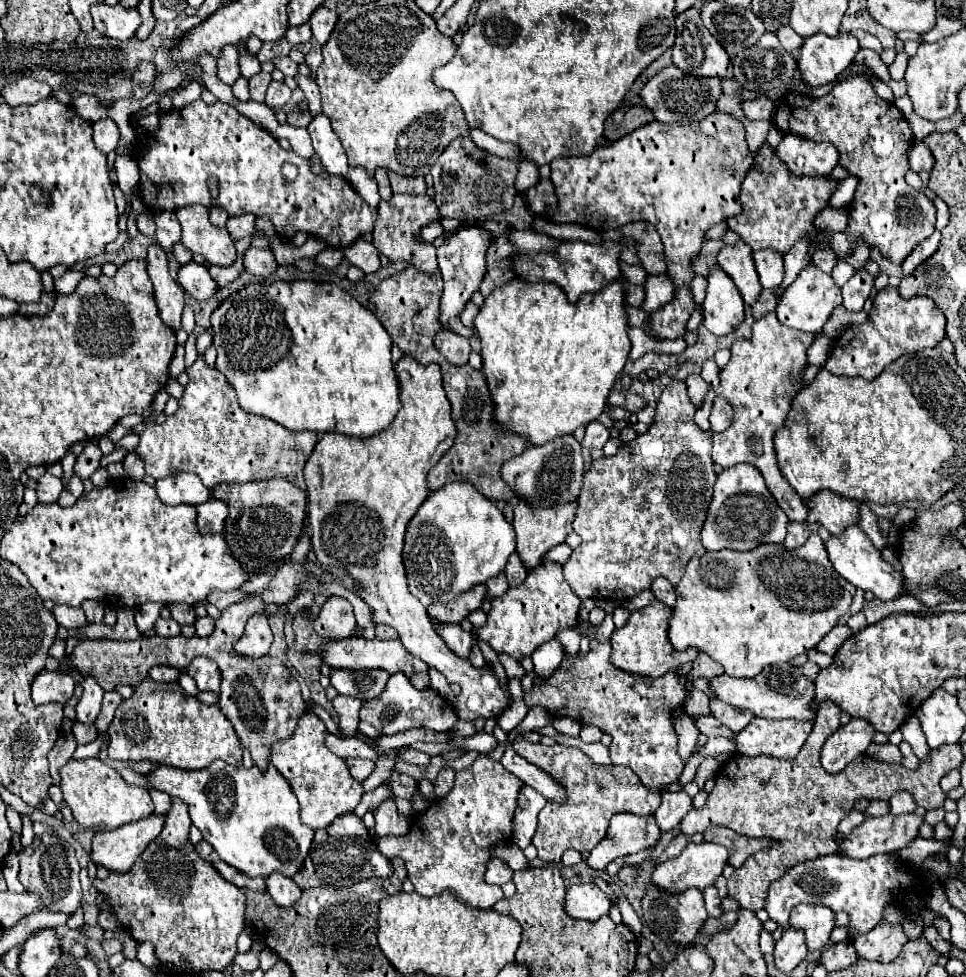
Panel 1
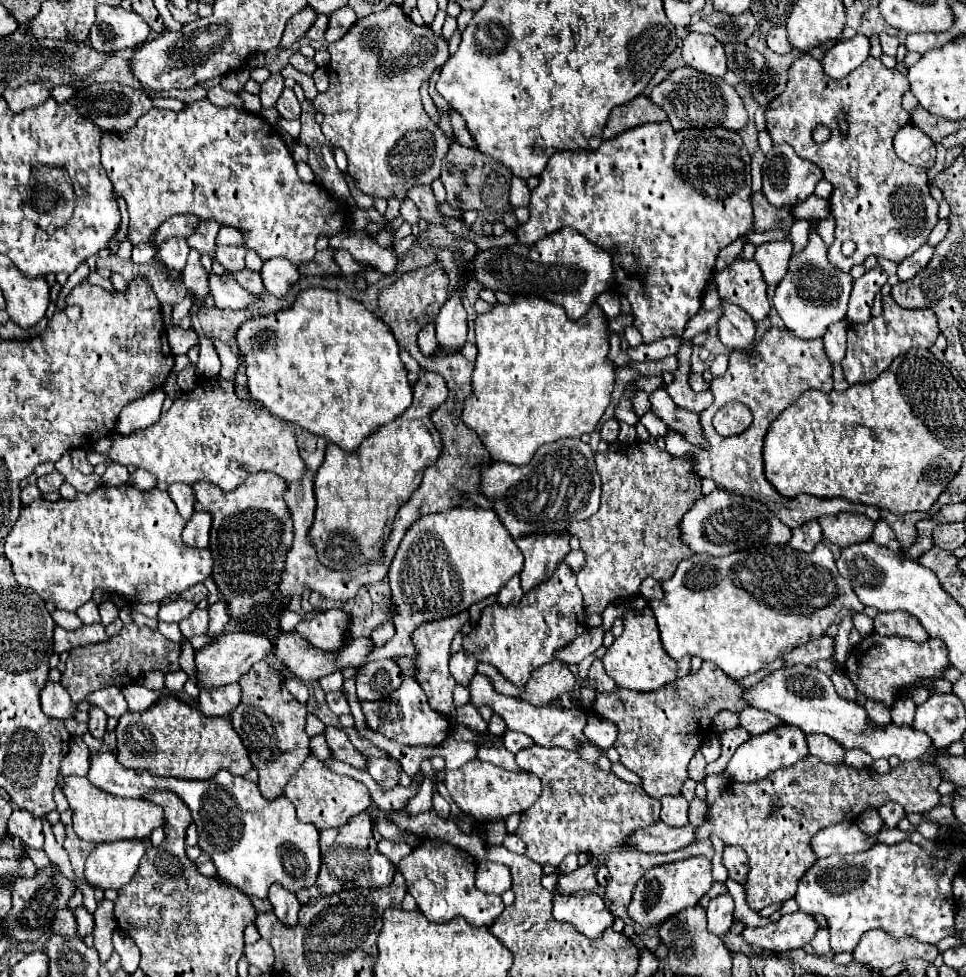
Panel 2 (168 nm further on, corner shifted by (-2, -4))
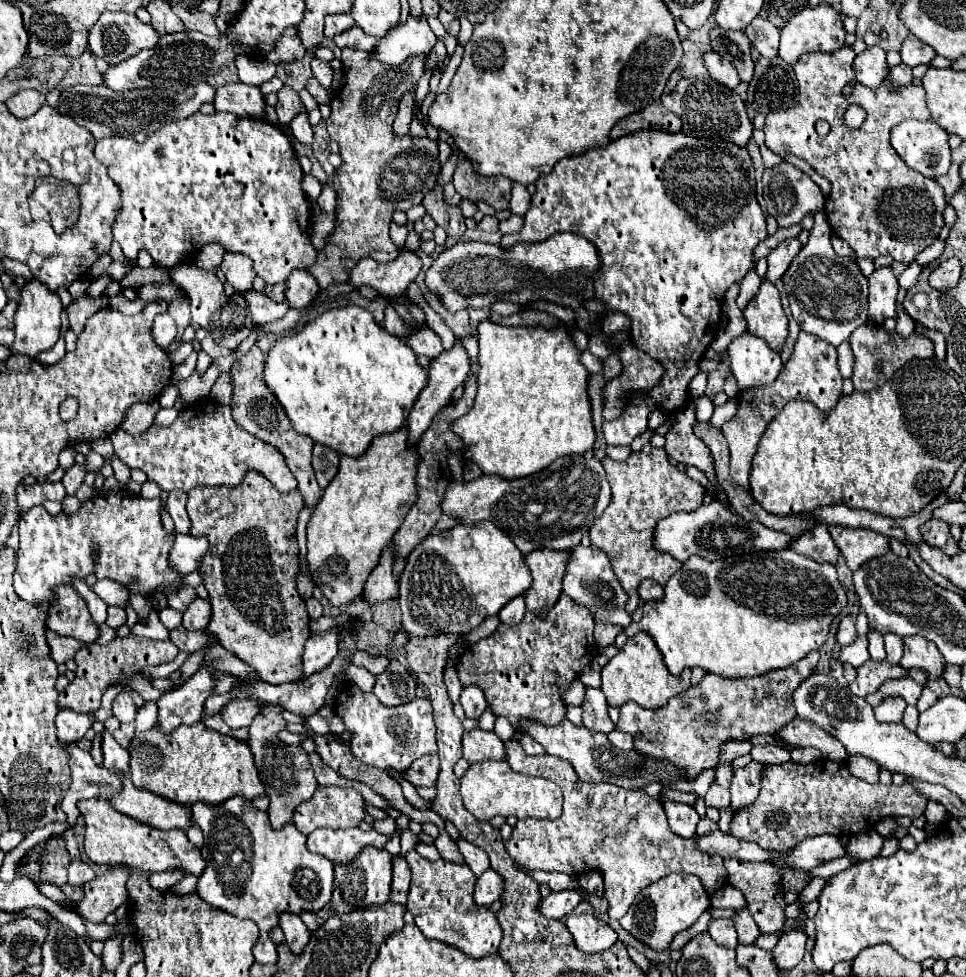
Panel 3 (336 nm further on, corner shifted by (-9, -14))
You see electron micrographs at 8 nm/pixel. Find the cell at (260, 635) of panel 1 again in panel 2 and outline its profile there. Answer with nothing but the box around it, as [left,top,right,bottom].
[195,632,271,688]

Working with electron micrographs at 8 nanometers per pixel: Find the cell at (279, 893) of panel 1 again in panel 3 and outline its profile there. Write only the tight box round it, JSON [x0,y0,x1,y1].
[280,912,310,954]

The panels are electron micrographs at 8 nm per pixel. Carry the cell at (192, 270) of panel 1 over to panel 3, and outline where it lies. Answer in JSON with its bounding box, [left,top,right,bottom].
[242,290,288,324]

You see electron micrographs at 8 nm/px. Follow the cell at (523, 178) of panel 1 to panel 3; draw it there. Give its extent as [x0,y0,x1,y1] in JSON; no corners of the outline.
[510,184,532,216]

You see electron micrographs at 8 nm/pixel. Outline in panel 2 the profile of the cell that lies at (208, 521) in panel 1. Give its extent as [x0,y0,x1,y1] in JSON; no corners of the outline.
[181,512,211,548]

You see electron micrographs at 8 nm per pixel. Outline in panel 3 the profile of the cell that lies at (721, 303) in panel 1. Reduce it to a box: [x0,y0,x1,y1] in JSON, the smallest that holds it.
[726,334,782,390]

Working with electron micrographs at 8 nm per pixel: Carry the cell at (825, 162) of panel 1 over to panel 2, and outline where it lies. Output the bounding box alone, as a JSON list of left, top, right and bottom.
[763,144,823,208]

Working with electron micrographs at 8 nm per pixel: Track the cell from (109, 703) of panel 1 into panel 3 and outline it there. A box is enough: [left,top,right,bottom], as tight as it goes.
[112,694,136,724]

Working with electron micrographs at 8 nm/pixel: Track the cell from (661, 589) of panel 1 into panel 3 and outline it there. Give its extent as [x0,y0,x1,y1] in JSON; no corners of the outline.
[638,580,664,602]

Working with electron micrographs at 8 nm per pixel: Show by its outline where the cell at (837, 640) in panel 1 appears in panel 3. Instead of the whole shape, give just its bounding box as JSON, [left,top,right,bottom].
[616,652,818,782]

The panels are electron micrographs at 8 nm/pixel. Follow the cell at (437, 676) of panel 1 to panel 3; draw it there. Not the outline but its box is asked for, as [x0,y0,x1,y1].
[398,524,532,636]

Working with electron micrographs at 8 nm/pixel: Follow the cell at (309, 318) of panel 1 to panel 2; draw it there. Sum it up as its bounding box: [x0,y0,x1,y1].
[237,288,413,450]

